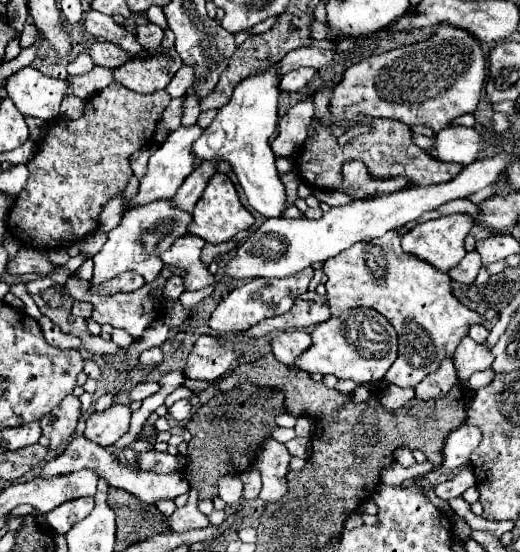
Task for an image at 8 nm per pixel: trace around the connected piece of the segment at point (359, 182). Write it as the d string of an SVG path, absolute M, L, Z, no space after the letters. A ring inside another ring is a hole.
M345 162L343 166L343 192L353 198L367 198L375 194L389 194L395 190L401 190L409 184L407 178L389 178L389 180L377 180L371 178L363 166L363 162Z

